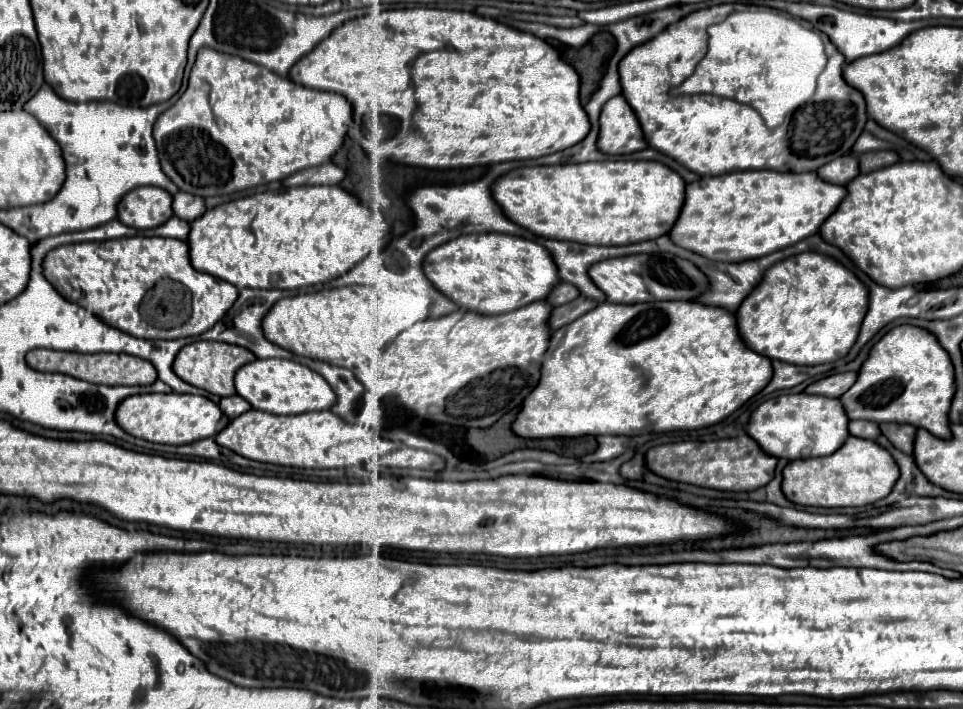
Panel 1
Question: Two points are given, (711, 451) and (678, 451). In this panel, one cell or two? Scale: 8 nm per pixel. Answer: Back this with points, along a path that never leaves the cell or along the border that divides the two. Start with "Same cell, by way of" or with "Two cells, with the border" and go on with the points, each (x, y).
Same cell, by way of (695, 450)

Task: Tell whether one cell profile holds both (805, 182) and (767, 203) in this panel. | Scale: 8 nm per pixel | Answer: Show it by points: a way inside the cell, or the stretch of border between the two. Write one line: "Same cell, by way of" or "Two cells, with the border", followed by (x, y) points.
Same cell, by way of (780, 209)

